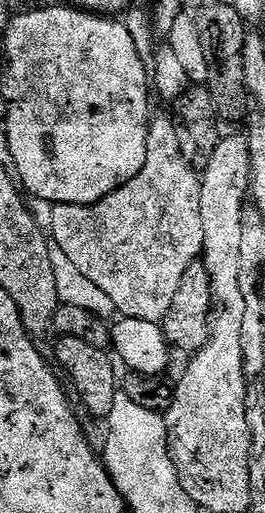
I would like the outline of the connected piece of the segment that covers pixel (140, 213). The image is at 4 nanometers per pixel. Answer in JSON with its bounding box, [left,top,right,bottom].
[50,115,205,324]

